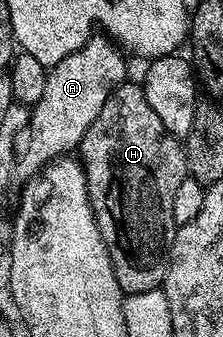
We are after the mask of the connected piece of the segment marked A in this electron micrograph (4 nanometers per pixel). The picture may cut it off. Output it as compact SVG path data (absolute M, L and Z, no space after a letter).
M96 33L77 51L53 65L46 77L42 101L38 101L30 111L32 140L19 156L19 174L31 177L45 163L67 156L79 148L86 129L90 129L94 117L102 113L106 97L110 97L112 90L129 78L127 61L125 52L107 34Z

